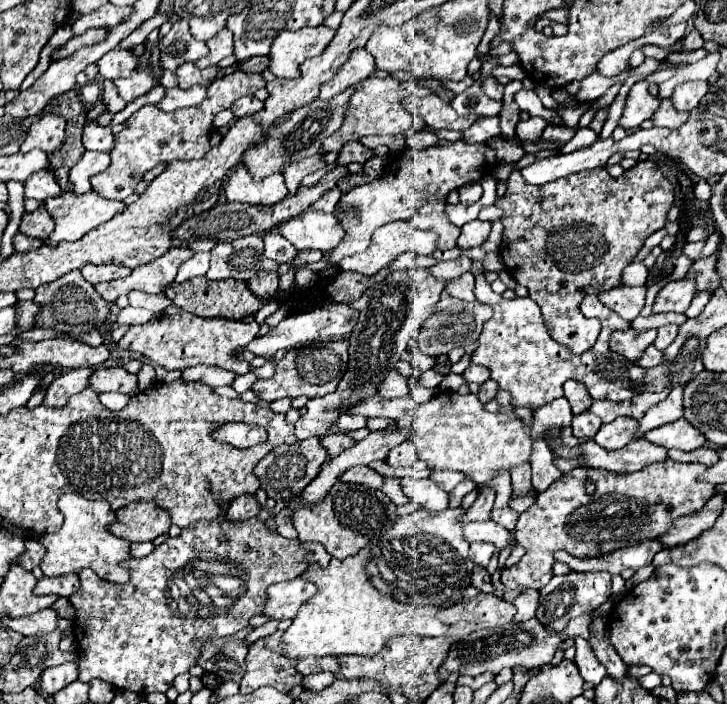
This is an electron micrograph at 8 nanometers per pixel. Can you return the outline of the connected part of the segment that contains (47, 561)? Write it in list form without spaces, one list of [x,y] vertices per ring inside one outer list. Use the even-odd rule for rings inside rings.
[[[66,492],[58,500],[58,510],[64,516],[62,528],[56,534],[44,534],[40,538],[40,542],[46,548],[46,556],[40,562],[44,576],[62,576],[62,574],[78,572],[82,568],[90,568],[104,580],[110,580],[116,584],[126,584],[130,580],[130,572],[122,566],[122,562],[130,558],[130,554],[128,554],[130,542],[106,532],[106,526],[116,520],[110,504],[104,500],[92,502],[74,492]]]

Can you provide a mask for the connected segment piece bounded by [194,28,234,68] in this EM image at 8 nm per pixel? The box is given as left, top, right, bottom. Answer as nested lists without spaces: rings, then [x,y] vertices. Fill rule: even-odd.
[[[224,28],[224,30],[220,30],[214,38],[210,38],[208,42],[206,42],[206,46],[210,48],[210,52],[208,52],[208,56],[204,56],[204,58],[200,58],[200,60],[196,60],[194,64],[198,66],[198,68],[208,68],[208,66],[216,66],[222,58],[226,58],[226,56],[230,56],[232,54],[232,32],[228,30],[228,28]]]

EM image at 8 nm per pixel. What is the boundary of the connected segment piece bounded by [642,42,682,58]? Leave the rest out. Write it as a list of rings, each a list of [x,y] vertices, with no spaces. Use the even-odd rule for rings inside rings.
[[[680,42],[680,44],[676,44],[676,46],[672,46],[672,48],[656,48],[656,46],[644,46],[644,48],[642,48],[642,54],[644,54],[646,58],[666,58],[666,56],[670,56],[670,54],[678,52],[678,50],[680,50],[680,46],[682,46],[682,42]]]

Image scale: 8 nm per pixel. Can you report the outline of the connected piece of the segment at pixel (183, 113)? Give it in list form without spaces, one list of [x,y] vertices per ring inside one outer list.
[[[232,72],[224,78],[214,80],[208,86],[206,98],[202,104],[192,108],[182,108],[174,112],[162,112],[156,106],[142,106],[136,110],[124,124],[126,130],[116,134],[116,146],[110,152],[112,162],[110,166],[96,174],[92,178],[92,188],[102,198],[112,200],[124,200],[128,194],[134,192],[136,184],[142,180],[144,172],[152,170],[158,164],[170,164],[176,160],[198,160],[202,158],[212,146],[210,146],[210,134],[212,134],[212,120],[220,110],[226,110],[234,104],[234,100],[242,96],[252,96],[258,88],[264,88],[266,82],[260,74],[252,72]]]

